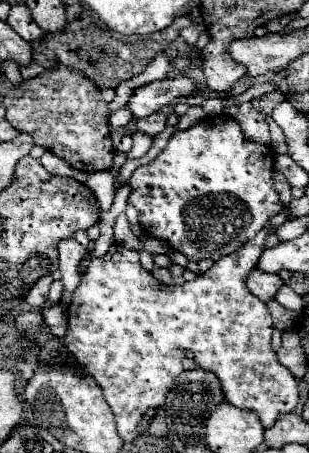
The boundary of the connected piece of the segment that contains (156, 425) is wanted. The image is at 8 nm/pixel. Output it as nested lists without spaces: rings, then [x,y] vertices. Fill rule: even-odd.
[[[157,408],[155,410],[155,416],[147,428],[147,434],[151,436],[165,436],[167,434],[167,424],[165,424],[165,410],[163,408]]]

